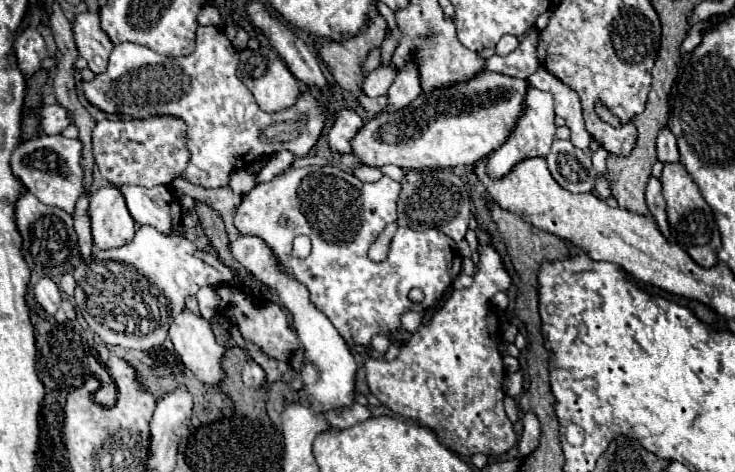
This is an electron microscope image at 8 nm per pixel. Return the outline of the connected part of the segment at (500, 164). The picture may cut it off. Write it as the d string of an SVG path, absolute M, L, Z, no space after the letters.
M533 84L527 86L527 94L525 94L525 100L523 100L523 114L517 118L511 134L507 136L505 144L495 150L491 156L489 156L489 162L487 162L487 174L491 178L501 178L505 176L517 162L521 162L523 158L529 158L529 156L541 156L545 158L549 154L549 148L551 148L551 142L555 138L555 112L553 112L553 94L551 92L543 92L539 88L535 88Z

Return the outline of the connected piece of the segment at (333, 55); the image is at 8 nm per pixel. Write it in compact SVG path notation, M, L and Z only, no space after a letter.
M377 14L377 16L373 16L373 18L369 20L369 24L367 24L357 36L347 38L347 40L341 40L341 42L333 42L333 40L331 40L331 42L323 42L321 48L319 48L319 58L327 64L329 72L331 72L333 78L335 78L335 82L337 82L341 88L349 90L351 94L355 94L355 96L359 98L361 106L363 106L365 110L369 110L369 112L375 112L375 114L379 114L379 112L387 106L387 96L367 98L365 94L361 94L361 74L363 74L363 72L361 72L361 62L365 60L365 56L367 56L367 52L369 52L371 48L381 46L385 34L387 34L387 22L385 22L385 18L383 18L381 14Z

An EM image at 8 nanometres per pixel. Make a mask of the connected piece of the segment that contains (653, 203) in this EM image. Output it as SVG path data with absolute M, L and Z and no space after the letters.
M655 176L649 178L645 196L647 196L647 208L649 208L651 216L655 218L659 230L669 238L669 226L667 226L667 216L665 216L665 198L661 194L661 182Z

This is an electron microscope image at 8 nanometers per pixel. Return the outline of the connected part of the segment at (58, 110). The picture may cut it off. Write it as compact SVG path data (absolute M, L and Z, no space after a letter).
M59 104L41 108L41 122L39 122L41 132L45 132L45 134L61 134L61 130L67 128L69 122L71 120L67 118L67 110L61 108Z

